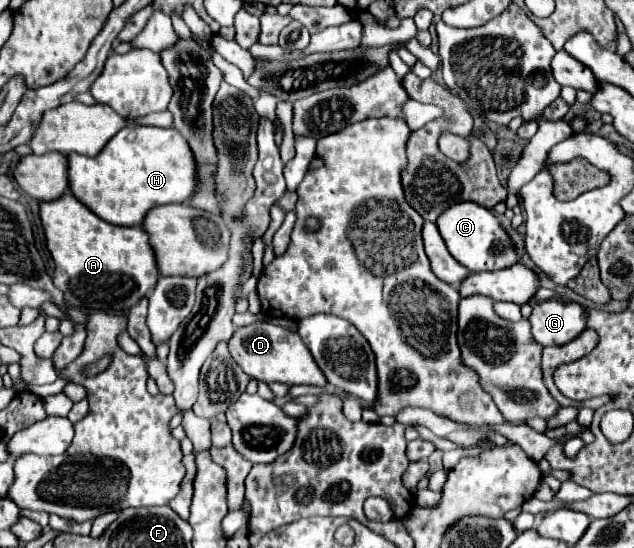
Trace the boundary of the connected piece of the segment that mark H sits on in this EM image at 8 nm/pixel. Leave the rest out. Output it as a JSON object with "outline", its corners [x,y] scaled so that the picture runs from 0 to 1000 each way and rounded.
{"outline":[[[202,224],[151,286],[110,279],[114,352],[155,396],[192,411],[224,411],[230,389],[249,374],[300,367],[312,349],[312,308],[297,257],[278,235]]]}

